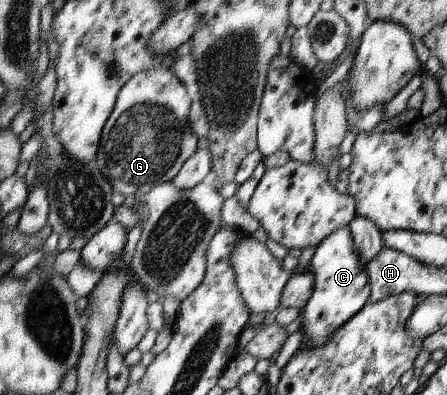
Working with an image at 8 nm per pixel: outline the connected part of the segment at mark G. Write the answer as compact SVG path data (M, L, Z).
M159 67L134 74L119 92L114 110L102 130L97 159L104 166L104 173L112 178L110 182L114 183L115 190L128 199L142 197L156 186L172 182L172 178L179 174L185 162L196 153L197 135L191 132L187 124L189 108L192 108L191 100L179 79L173 70Z

